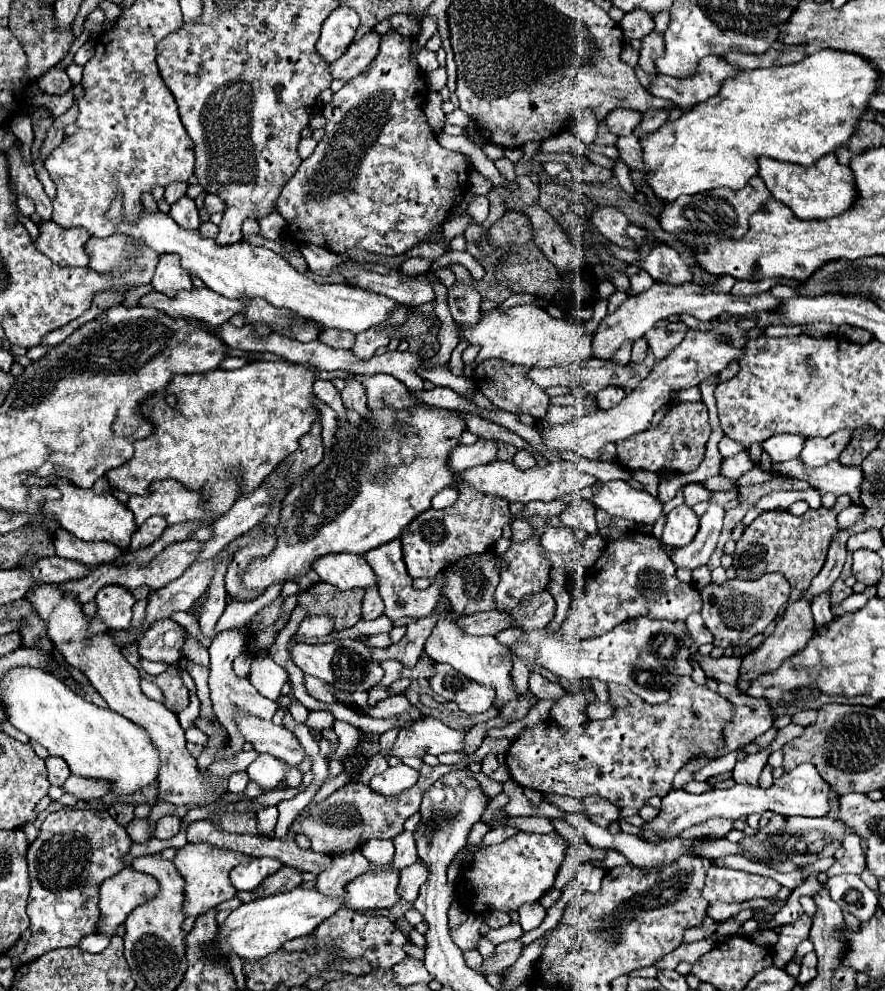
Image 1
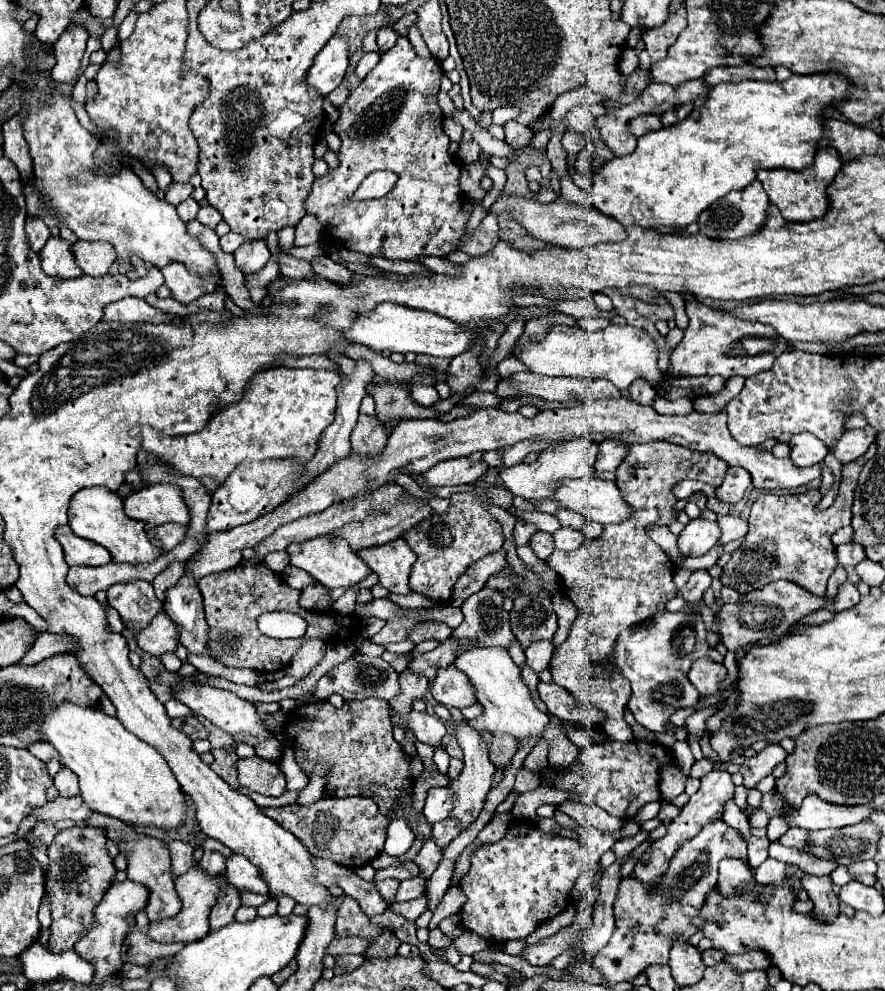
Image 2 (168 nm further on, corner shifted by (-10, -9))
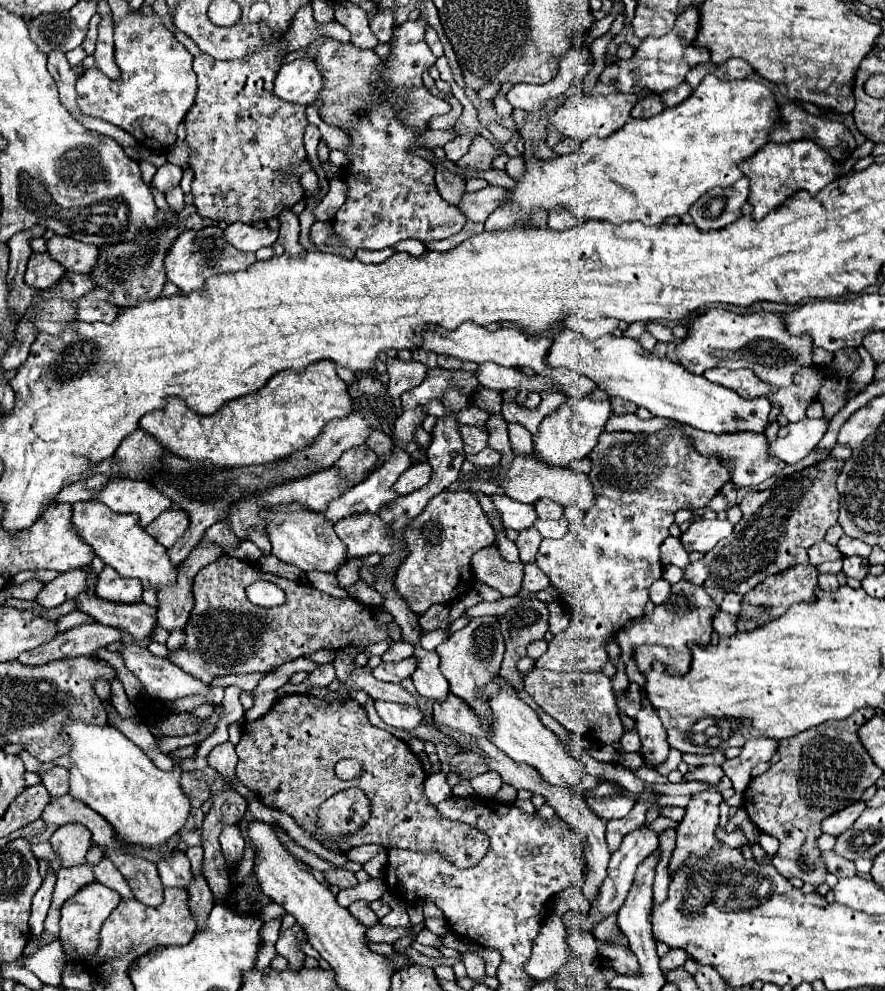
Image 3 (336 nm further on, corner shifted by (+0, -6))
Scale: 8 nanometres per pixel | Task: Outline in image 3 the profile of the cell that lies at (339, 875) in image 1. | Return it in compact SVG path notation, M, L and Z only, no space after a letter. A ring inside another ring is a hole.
M295 923L291 929L281 931L281 935L279 935L277 953L289 961L291 971L299 971L305 965L307 955L301 951L301 943L305 943L305 941L307 941L307 933L299 923Z

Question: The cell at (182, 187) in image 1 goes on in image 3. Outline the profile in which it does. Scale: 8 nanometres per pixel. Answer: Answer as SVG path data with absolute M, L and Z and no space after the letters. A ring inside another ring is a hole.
M165 163L163 167L159 167L159 169L157 169L157 173L155 173L155 177L153 177L151 185L153 185L157 191L167 193L167 191L171 191L173 187L177 187L177 185L179 185L181 175L183 175L183 171L181 171L181 167L179 167L179 165Z

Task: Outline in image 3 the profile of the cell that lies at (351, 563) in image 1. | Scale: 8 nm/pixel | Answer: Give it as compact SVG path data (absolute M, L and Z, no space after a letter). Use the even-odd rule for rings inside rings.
M299 503L281 505L277 509L262 509L261 517L267 523L266 531L269 541L273 545L273 555L283 563L291 563L301 571L337 571L341 565L347 563L347 547L335 535L333 523L325 523L321 513L309 511Z

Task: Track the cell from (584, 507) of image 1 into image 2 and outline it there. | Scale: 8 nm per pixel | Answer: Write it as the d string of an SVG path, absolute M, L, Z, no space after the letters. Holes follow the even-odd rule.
M561 508L561 510L555 512L555 516L557 516L561 526L569 526L569 528L575 528L575 530L581 530L583 524L585 524L585 518L579 512L573 512L573 510Z

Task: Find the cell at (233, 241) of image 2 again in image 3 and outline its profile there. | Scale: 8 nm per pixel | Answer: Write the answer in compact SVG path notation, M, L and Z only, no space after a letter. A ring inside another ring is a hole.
M233 223L225 229L225 243L233 245L239 251L257 251L263 247L273 247L277 241L277 231L265 227L255 229L247 223Z

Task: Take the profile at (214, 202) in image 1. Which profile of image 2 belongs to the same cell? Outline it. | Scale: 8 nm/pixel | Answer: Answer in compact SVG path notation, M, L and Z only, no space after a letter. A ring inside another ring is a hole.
M201 206L199 214L197 214L197 220L207 228L215 228L221 222L221 214L211 206Z

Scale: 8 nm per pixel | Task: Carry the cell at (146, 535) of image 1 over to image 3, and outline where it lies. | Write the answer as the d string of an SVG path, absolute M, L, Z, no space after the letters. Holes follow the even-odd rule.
M169 509L159 515L153 523L145 527L145 531L163 547L171 547L179 537L183 537L185 529L189 527L189 515L183 509Z

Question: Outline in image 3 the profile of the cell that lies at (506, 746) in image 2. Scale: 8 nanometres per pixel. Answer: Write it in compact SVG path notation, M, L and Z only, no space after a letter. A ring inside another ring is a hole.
M465 751L465 753L457 753L451 761L449 761L453 773L465 777L465 779L473 779L475 775L481 775L485 771L489 771L487 759L481 759L479 753L473 751Z

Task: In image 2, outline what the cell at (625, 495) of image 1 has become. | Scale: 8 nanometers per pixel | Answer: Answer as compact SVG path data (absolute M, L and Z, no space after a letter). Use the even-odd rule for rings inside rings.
M597 476L563 480L555 490L555 502L567 510L575 510L599 524L617 524L629 518L631 508L621 498L615 482Z

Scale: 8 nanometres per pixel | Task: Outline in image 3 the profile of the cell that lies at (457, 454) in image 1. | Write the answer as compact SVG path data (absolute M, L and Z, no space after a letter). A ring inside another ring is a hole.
M427 461L413 463L395 483L395 491L399 495L413 493L415 489L421 489L425 483L429 483L429 479L431 479L431 465Z

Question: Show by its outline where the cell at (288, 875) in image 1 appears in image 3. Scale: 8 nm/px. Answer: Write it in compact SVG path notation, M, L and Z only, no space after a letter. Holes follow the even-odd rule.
M333 867L333 869L325 871L325 879L327 879L329 885L337 885L339 889L355 887L357 885L355 875L349 869L343 869L343 867Z

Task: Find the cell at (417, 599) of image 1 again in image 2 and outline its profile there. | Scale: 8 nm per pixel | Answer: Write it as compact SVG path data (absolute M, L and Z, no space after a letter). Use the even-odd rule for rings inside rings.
M403 538L387 542L383 546L371 546L357 550L357 556L379 576L379 584L393 594L409 594L409 570L415 562L415 552Z

